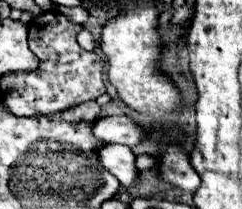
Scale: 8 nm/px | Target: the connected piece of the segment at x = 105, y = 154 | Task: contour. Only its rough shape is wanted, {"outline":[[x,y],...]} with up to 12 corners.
{"outline":[[102,145],[94,157],[126,189],[138,185],[134,153]]}

